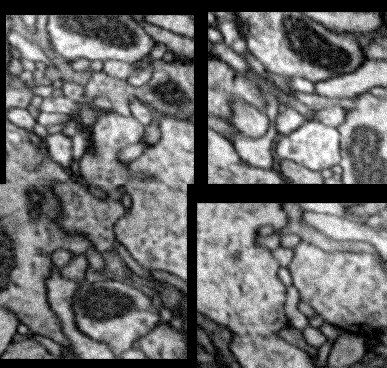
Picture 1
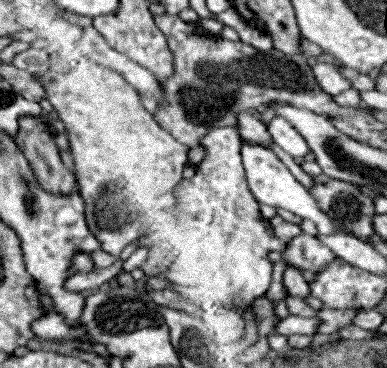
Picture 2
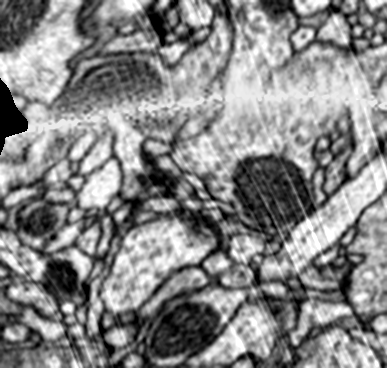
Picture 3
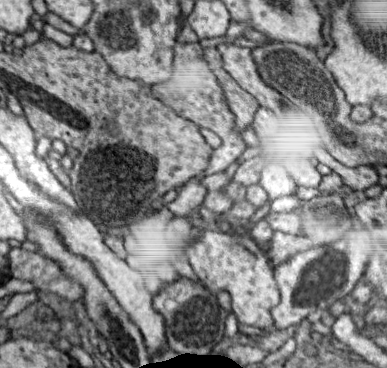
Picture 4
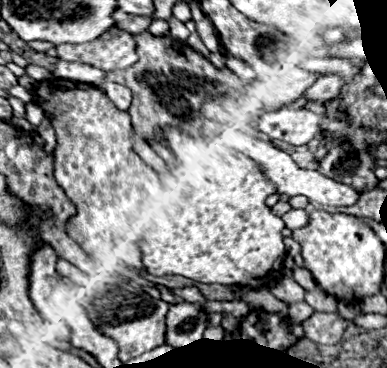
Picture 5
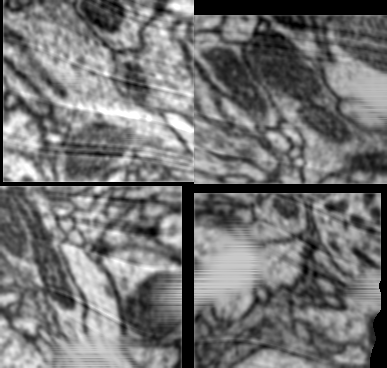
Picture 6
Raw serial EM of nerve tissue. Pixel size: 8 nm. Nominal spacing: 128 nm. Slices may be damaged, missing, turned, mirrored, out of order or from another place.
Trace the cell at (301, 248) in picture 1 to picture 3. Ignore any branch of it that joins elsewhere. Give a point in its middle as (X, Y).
(42, 302)

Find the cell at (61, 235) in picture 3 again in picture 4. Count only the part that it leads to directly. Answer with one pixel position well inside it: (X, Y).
(289, 222)

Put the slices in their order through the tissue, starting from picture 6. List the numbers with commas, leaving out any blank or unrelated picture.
6, 4, 3, 2, 5, 1

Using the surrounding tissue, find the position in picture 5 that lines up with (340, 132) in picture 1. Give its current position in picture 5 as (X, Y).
(319, 110)

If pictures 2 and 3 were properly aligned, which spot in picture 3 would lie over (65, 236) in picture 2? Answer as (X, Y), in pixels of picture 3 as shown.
(317, 226)

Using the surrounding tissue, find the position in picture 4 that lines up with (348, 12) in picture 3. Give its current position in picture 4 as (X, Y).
(35, 23)

